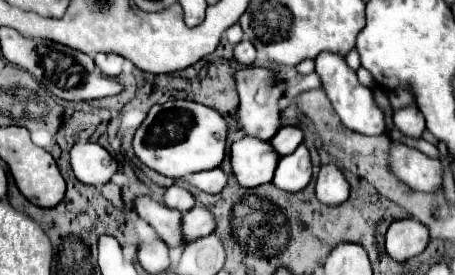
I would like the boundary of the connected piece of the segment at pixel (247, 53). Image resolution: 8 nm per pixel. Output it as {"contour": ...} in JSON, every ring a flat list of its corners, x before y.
{"contour":[[242,39,238,45,234,45,234,57,242,65,252,65,256,59,256,47,248,39]]}

